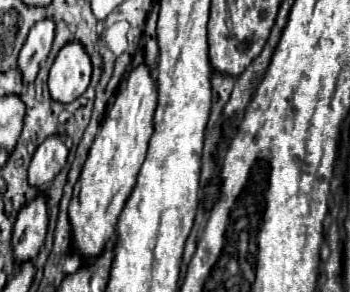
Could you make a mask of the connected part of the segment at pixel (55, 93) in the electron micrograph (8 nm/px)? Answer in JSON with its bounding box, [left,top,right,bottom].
[49,43,91,103]

